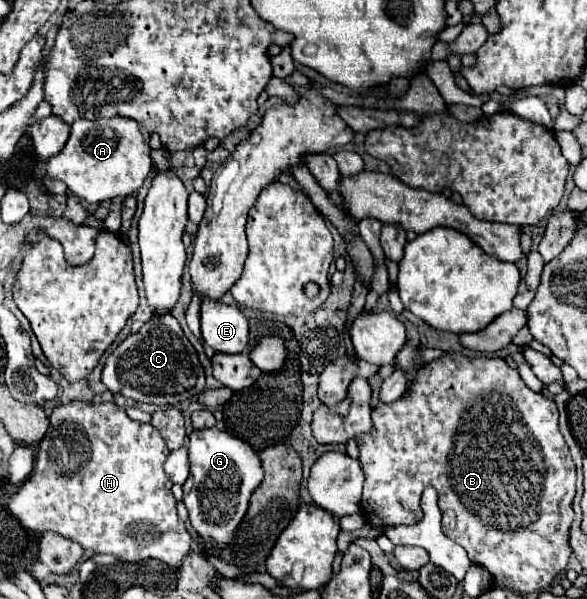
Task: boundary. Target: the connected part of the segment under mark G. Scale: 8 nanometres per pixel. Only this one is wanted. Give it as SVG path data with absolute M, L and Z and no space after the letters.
M216 427L192 431L188 439L188 455L192 463L190 477L182 489L190 523L204 541L214 543L218 549L234 549L238 541L238 527L248 511L250 497L264 477L260 457L246 441Z

